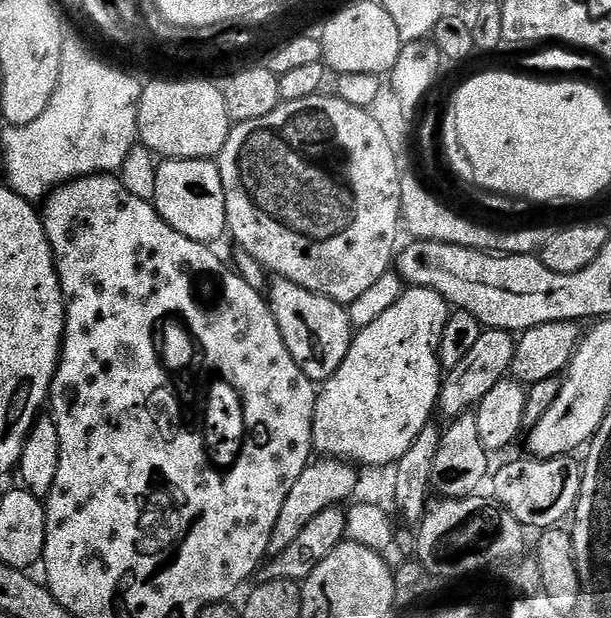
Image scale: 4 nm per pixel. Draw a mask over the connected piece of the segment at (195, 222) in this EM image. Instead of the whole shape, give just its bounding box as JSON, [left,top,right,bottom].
[154,159,228,243]

